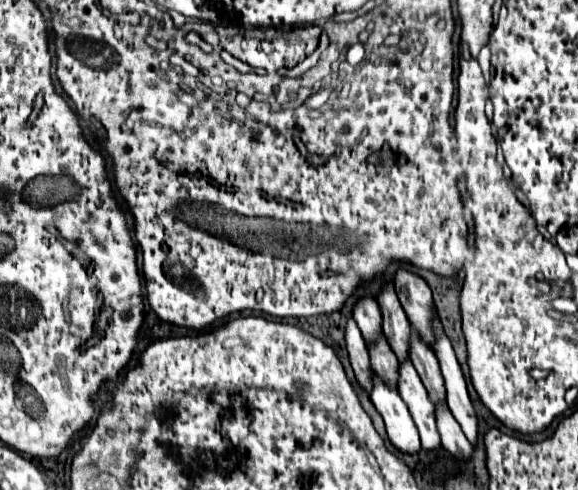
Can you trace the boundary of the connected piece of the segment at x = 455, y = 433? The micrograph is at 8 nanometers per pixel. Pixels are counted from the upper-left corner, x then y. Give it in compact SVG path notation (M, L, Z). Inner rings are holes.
M436 405L436 423L442 437L442 447L460 461L470 461L472 457L472 445L462 435L462 429L458 427L458 421L450 415L450 409L446 405Z

